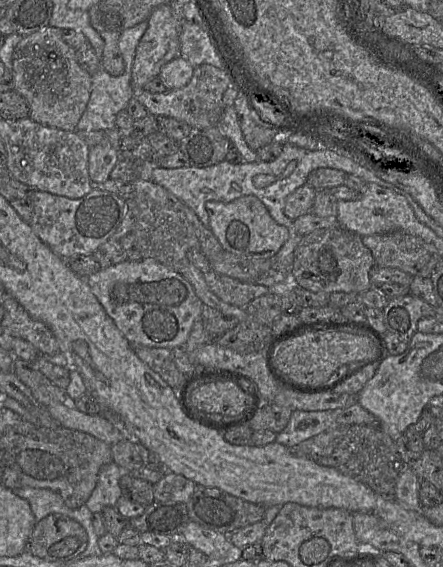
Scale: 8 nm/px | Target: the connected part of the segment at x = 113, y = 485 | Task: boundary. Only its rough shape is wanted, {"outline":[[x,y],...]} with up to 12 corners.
{"outline":[[102,466],[97,485],[85,503],[92,513],[114,507],[122,496],[122,470]]}

